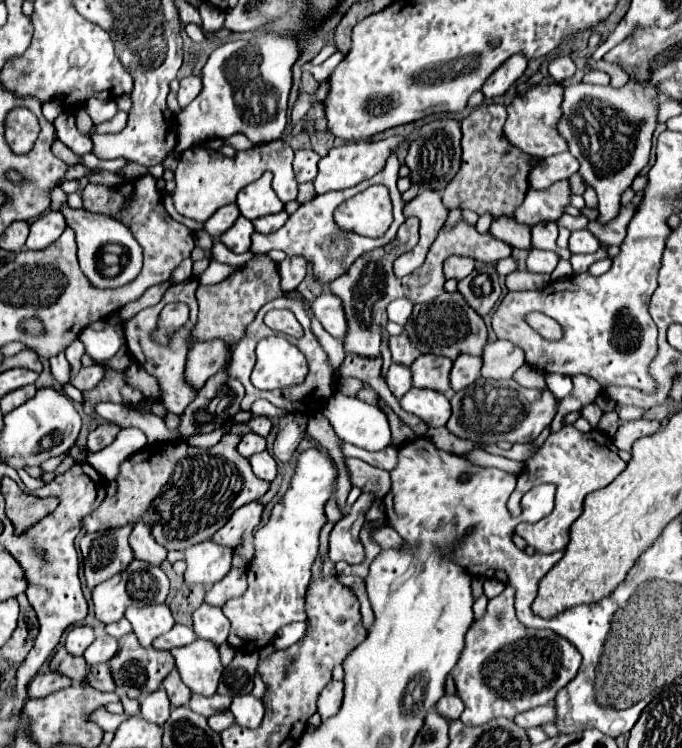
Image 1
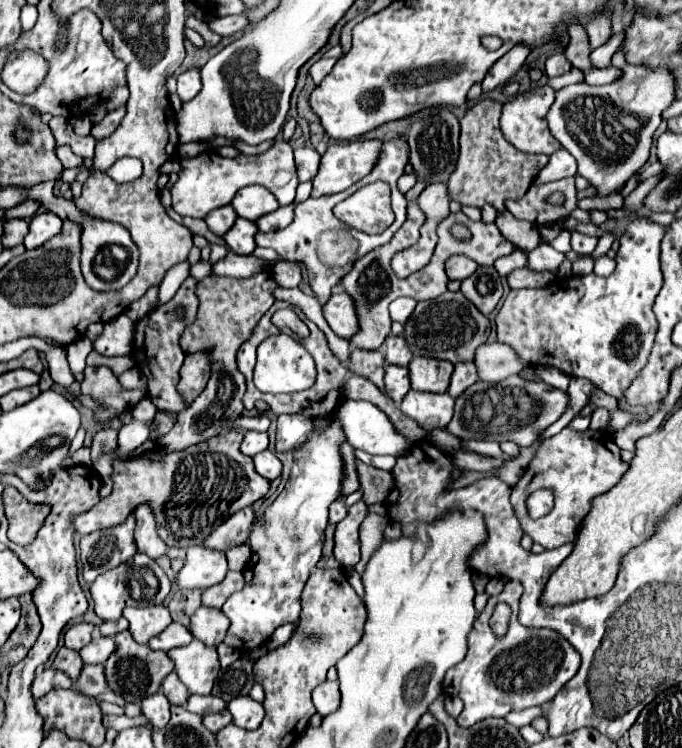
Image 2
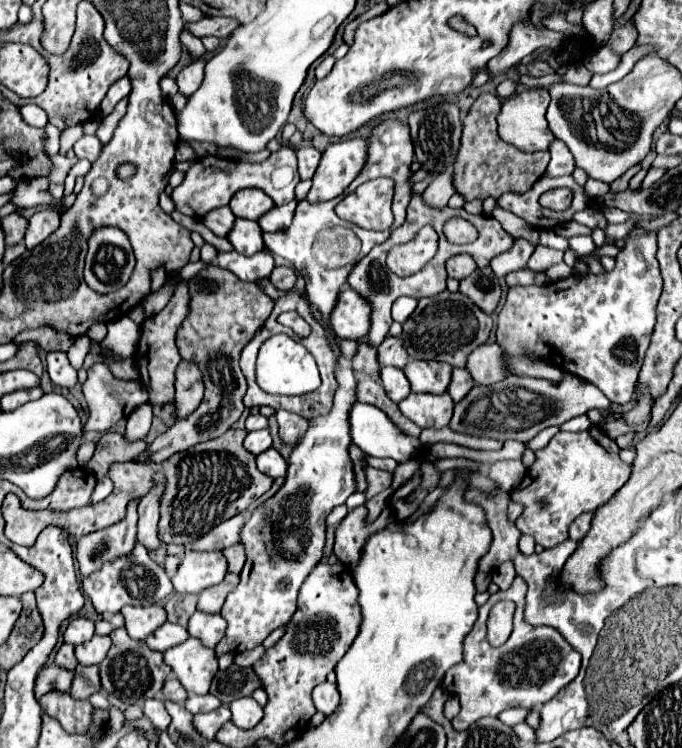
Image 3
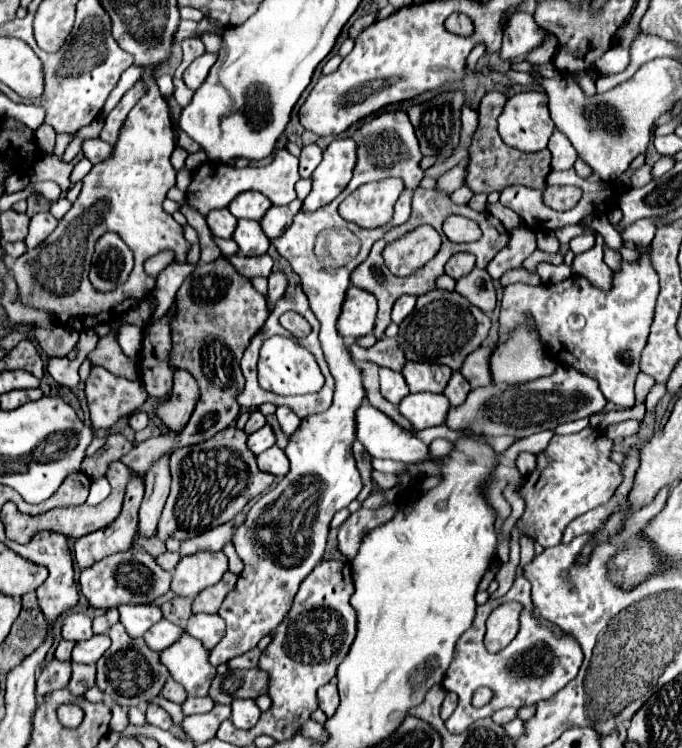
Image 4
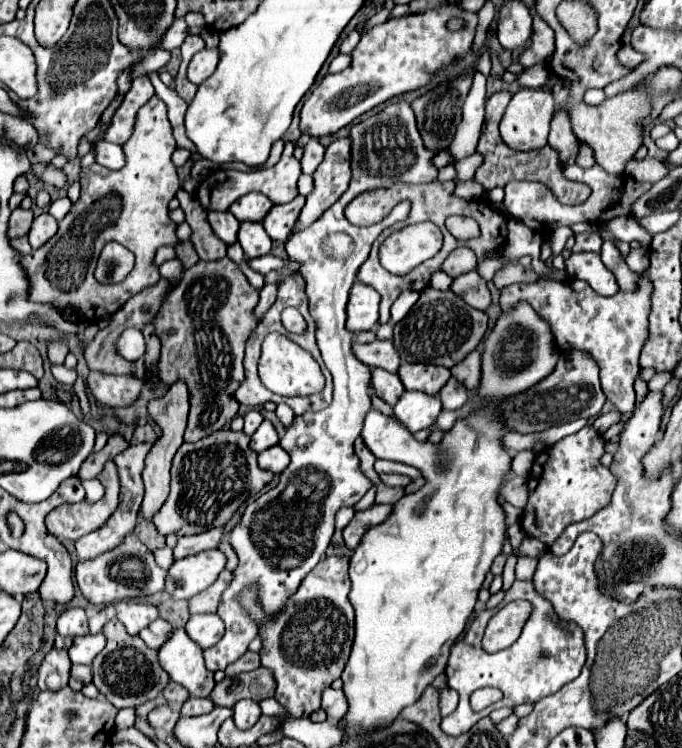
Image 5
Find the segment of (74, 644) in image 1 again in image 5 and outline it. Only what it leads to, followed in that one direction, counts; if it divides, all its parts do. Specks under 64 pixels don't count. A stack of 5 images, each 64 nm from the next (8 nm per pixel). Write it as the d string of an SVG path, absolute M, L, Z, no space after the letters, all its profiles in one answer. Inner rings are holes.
M66 608L58 620L56 630L62 636L84 636L88 634L88 618L84 608Z

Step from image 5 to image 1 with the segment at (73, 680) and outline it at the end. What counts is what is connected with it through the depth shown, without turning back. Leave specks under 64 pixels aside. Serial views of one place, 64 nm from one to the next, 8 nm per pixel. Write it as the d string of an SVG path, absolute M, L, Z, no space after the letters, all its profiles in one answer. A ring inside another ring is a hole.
M108 664L90 666L90 670L86 674L86 680L88 680L88 686L92 686L94 690L114 692L114 680L112 680L112 674L110 674Z

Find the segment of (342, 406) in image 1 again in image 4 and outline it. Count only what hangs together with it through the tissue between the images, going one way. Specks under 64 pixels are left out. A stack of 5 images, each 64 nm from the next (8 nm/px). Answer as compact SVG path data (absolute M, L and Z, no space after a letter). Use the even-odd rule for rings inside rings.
M366 402L356 416L356 434L372 458L392 458L412 464L432 460L430 448L416 434L400 428L384 412Z

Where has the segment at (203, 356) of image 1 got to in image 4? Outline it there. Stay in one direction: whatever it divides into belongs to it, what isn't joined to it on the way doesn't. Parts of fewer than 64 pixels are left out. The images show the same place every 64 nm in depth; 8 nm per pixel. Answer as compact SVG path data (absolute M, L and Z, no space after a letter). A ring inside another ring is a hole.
M176 370L172 392L168 400L160 402L154 408L154 414L162 420L164 426L168 426L172 434L178 436L180 430L188 424L188 418L198 402L198 396L200 396L200 390L196 380L186 370Z

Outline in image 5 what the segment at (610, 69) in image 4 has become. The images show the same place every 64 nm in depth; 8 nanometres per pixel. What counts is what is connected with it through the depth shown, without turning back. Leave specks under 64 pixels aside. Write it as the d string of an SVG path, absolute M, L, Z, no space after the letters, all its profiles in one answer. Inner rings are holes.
M622 46L622 50L618 52L618 58L624 66L636 66L642 62L642 56L632 46Z

